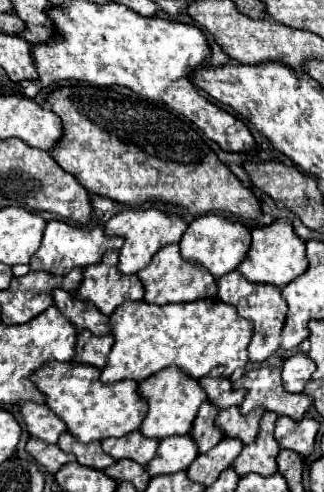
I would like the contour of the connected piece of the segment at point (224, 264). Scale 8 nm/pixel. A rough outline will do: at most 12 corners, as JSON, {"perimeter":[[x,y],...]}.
{"perimeter":[[221,215],[197,217],[179,243],[215,279],[245,257],[251,233]]}

